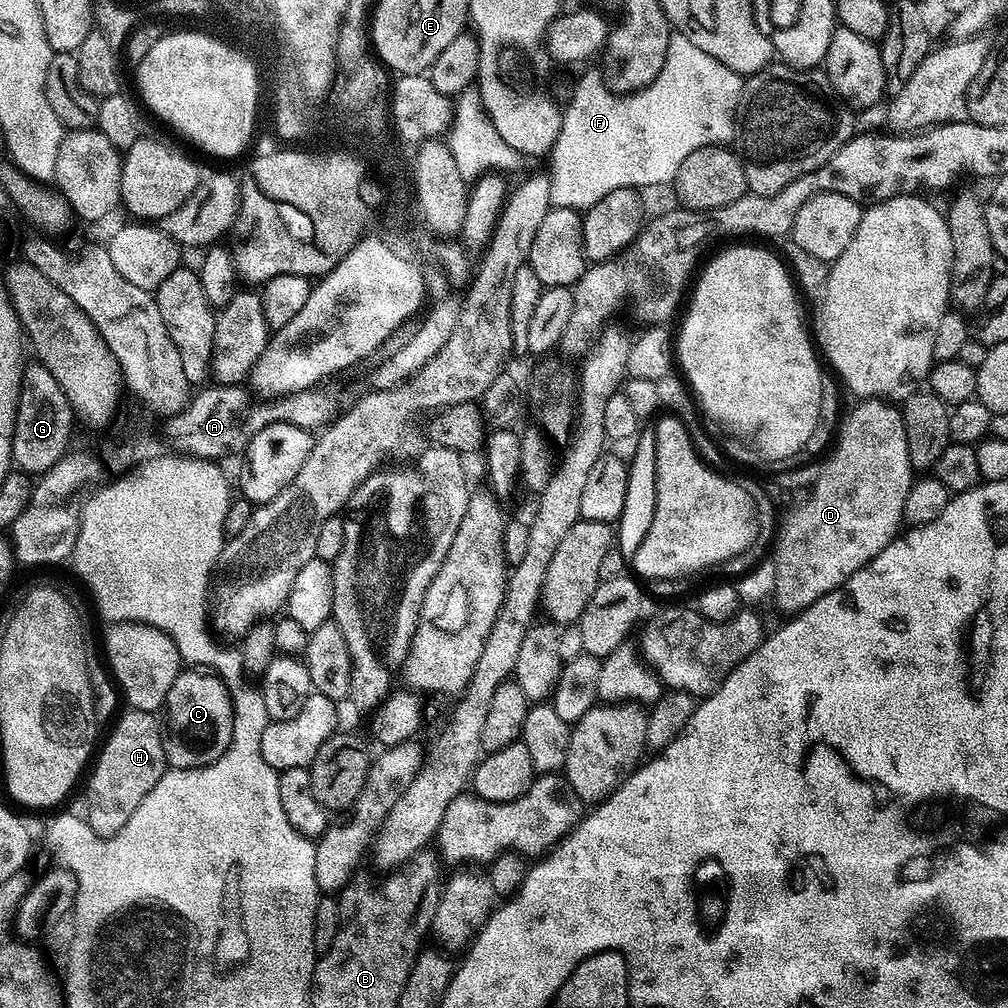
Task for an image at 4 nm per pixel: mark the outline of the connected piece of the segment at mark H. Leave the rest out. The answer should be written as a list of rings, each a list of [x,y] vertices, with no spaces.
[[[128,710],[125,713],[124,717],[121,715],[111,725],[112,733],[104,749],[102,744],[90,768],[92,777],[88,780],[86,819],[97,836],[116,836],[118,830],[130,822],[130,814],[142,806],[142,798],[146,798],[146,794],[158,786],[166,771],[161,721],[150,712]]]

